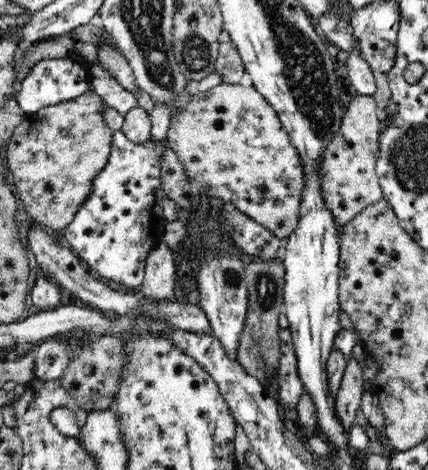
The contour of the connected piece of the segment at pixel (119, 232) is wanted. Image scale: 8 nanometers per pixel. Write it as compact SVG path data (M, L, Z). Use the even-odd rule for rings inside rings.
M113 131L113 141L106 166L94 177L92 186L86 198L78 206L73 221L67 224L61 237L65 245L69 246L78 258L86 260L89 268L94 269L110 285L123 290L135 289L143 284L145 264L148 254L162 241L166 218L162 215L162 200L166 195L160 185L160 157L162 141L156 144L132 142L121 131Z

